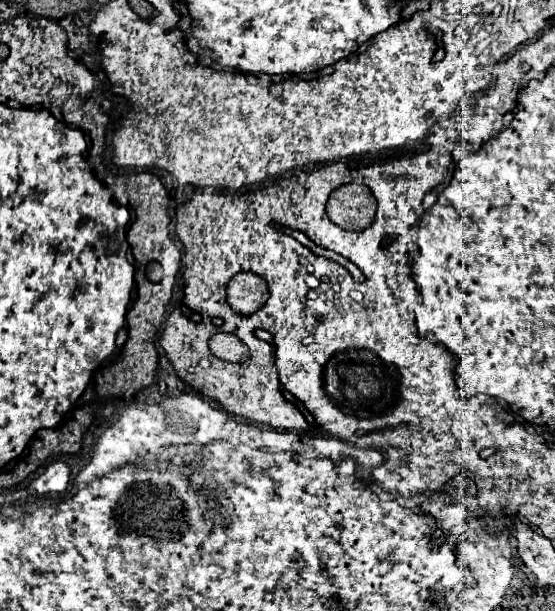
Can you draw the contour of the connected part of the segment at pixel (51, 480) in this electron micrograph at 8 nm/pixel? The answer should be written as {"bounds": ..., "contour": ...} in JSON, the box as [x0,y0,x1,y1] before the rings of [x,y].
{"bounds":[31,461,71,495],"contour":[[[54,461],[46,467],[46,471],[42,475],[38,475],[31,486],[38,495],[46,495],[46,493],[62,493],[66,491],[70,481],[71,470],[68,469],[66,463],[62,461]]]}

